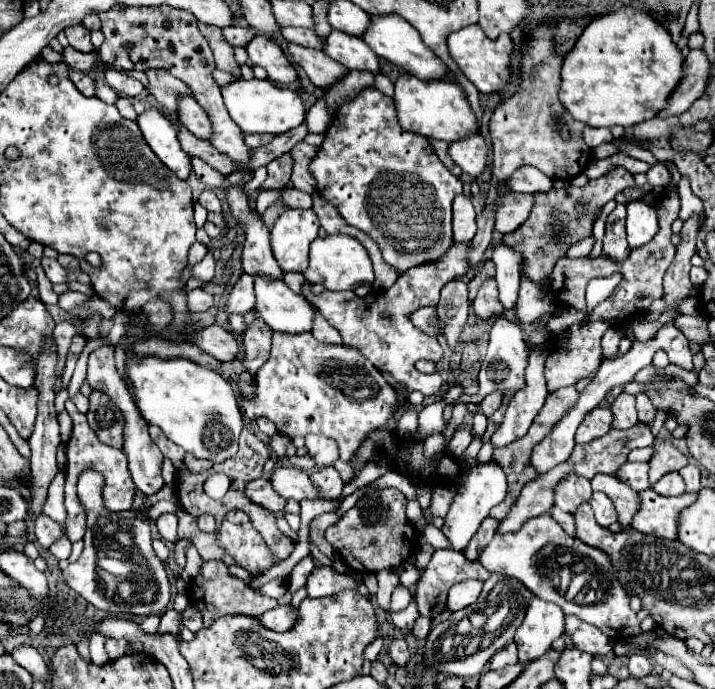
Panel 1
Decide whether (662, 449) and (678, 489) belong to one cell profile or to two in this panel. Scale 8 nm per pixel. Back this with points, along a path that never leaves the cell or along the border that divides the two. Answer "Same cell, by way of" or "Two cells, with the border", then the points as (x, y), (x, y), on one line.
Two cells, with the border (651, 485), (657, 483), (664, 475), (673, 472), (680, 472)

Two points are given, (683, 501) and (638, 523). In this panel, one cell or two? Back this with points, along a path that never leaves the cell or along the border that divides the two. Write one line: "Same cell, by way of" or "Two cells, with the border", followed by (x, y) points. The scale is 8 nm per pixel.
Same cell, by way of (660, 515)

